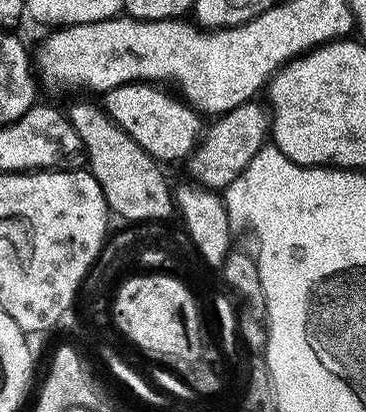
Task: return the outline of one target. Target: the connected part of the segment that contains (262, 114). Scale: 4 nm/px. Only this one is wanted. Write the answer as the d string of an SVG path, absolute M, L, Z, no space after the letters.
M250 100L213 120L211 127L209 124L186 165L191 173L189 176L196 183L210 190L225 190L265 146L269 136L269 112L263 104L257 103L257 100Z

